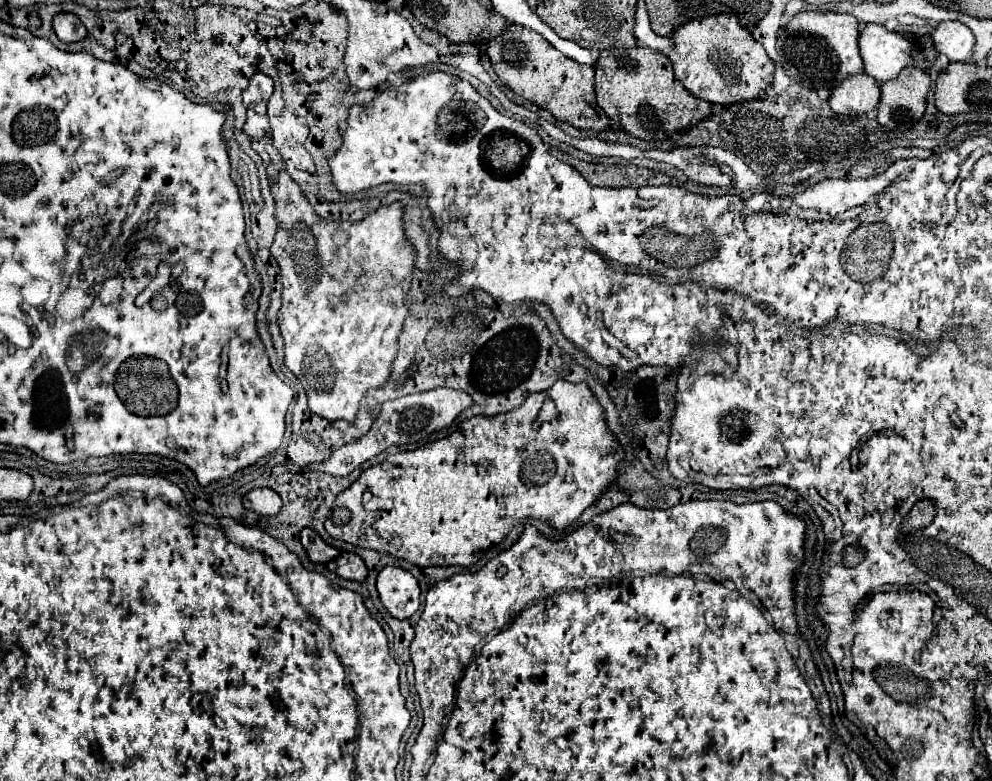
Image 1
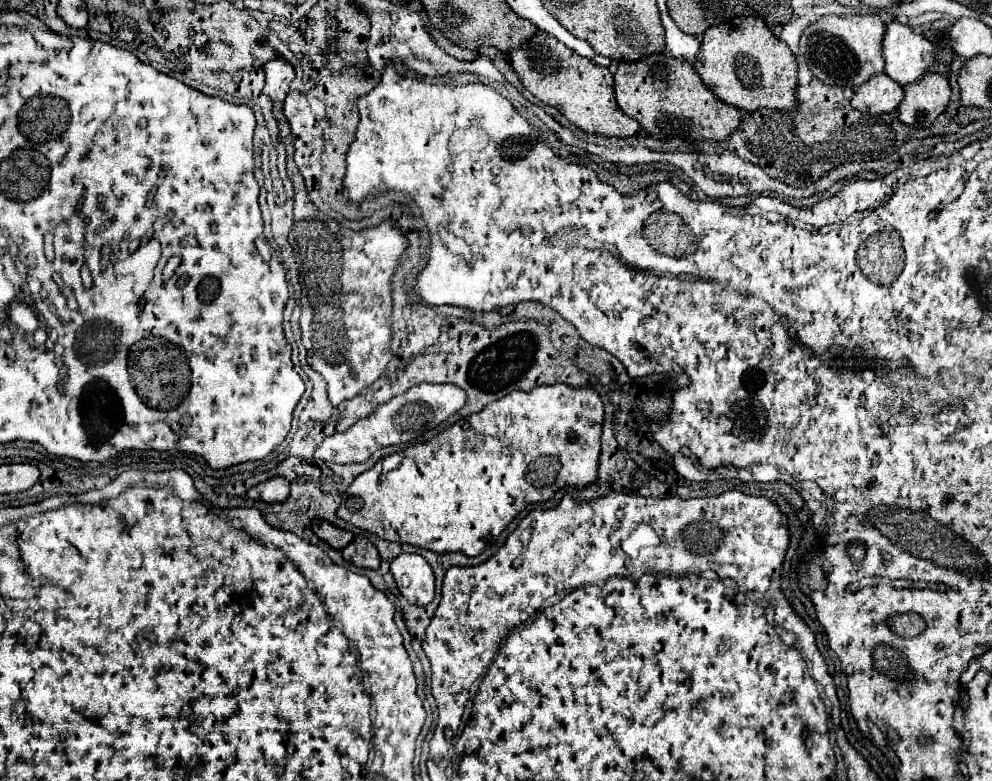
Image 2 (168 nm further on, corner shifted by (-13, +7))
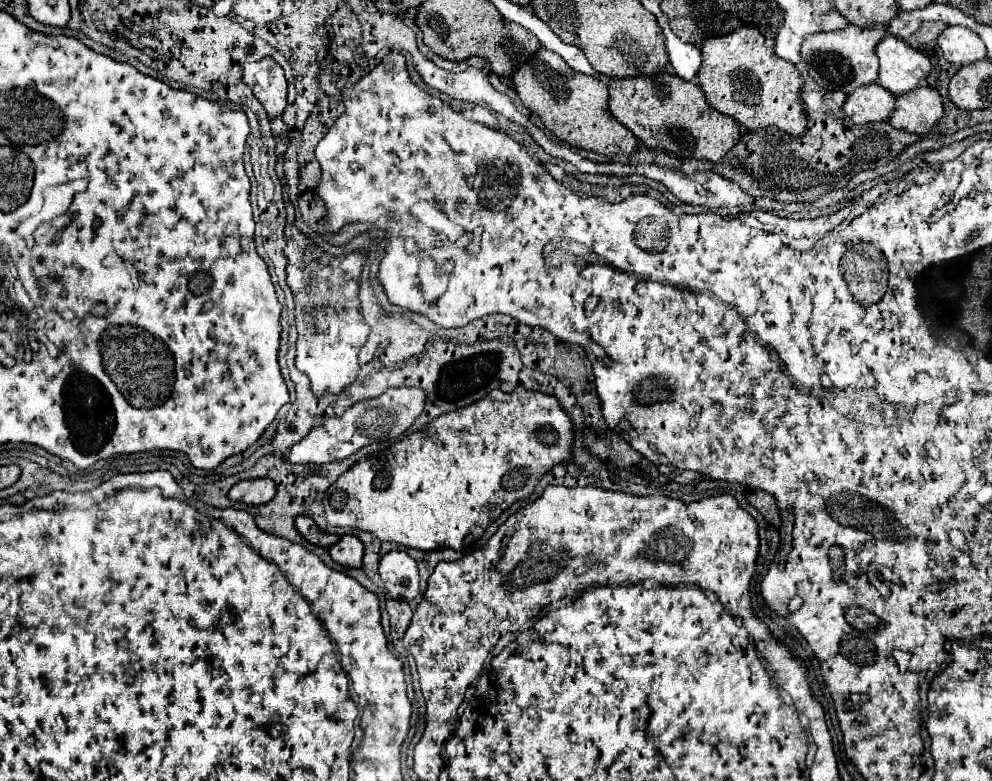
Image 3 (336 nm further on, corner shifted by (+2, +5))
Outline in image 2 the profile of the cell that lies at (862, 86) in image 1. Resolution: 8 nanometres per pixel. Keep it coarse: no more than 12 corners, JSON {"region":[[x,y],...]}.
{"region":[[885,74],[861,84],[851,104],[859,112],[893,112],[903,88]]}

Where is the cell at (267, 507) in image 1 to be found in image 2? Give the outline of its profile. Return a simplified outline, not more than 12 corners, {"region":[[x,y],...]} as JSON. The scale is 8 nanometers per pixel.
{"region":[[271,478],[247,492],[253,500],[269,504],[285,502],[289,484],[285,478]]}

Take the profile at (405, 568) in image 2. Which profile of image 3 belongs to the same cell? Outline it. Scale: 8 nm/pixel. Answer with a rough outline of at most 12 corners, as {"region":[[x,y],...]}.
{"region":[[402,550],[380,560],[396,600],[418,596],[418,566]]}

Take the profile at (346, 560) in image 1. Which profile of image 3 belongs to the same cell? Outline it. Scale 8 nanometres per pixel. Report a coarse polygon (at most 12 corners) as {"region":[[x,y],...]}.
{"region":[[352,534],[328,548],[334,562],[360,568],[364,546]]}

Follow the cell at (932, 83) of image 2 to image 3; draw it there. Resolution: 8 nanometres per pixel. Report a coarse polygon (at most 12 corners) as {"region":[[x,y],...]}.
{"region":[[916,88],[896,98],[888,122],[928,134],[942,116],[940,92]]}

